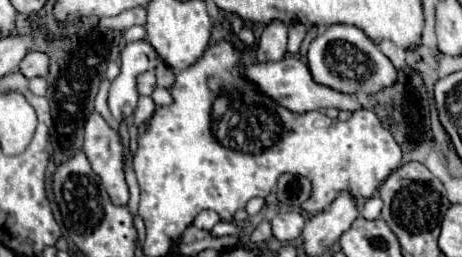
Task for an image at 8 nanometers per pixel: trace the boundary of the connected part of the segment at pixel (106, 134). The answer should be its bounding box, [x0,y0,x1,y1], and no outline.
[83,112,129,206]

